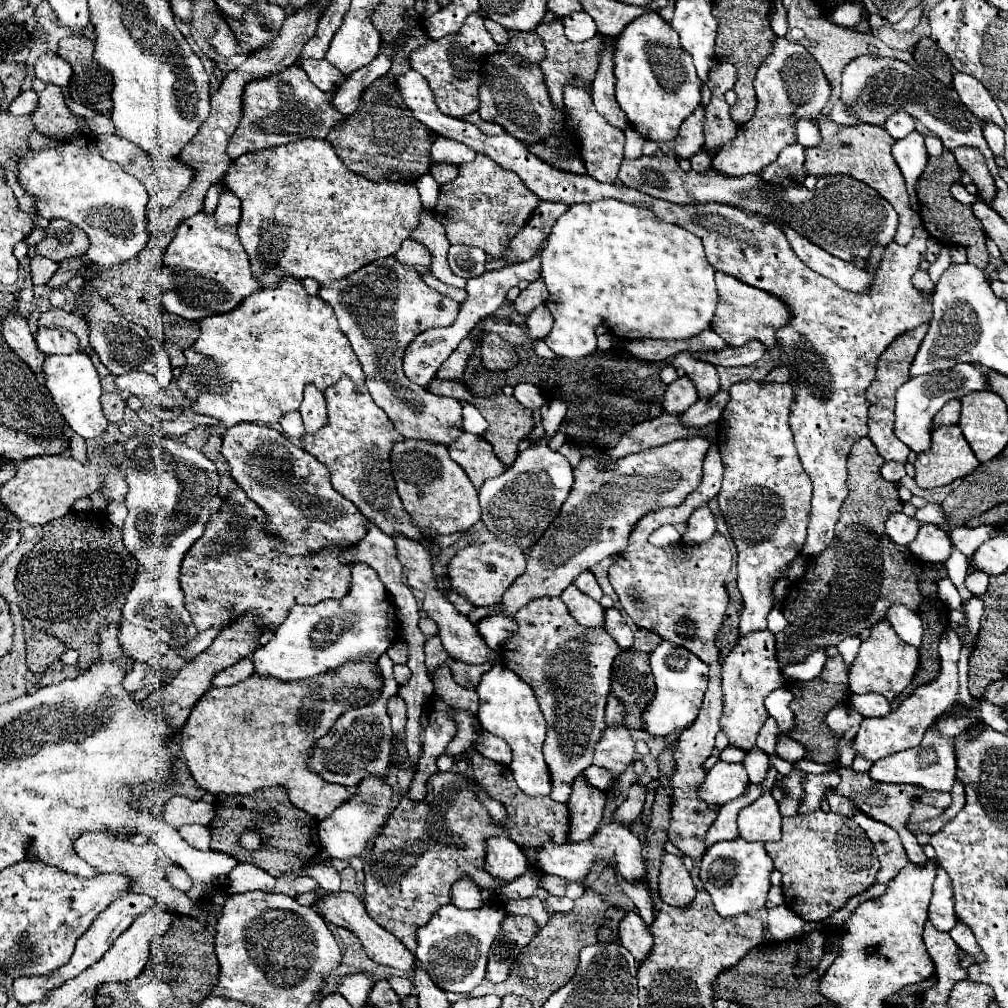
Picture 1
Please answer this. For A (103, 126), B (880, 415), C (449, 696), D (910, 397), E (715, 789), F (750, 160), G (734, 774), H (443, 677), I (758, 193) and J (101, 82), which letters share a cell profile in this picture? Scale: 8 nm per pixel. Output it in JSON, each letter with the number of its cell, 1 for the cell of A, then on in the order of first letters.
{"A":1,"B":2,"C":3,"D":4,"E":5,"F":6,"G":5,"H":3,"I":7,"J":8}

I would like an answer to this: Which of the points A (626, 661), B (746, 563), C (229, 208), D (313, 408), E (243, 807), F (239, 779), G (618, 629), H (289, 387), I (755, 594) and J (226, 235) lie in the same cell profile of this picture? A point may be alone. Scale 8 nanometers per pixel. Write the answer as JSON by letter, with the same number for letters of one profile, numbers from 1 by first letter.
{"A":1,"B":2,"C":3,"D":4,"E":5,"F":6,"G":7,"H":8,"I":2,"J":9}

